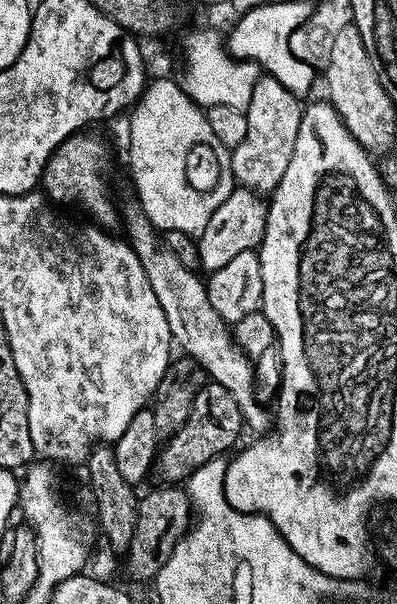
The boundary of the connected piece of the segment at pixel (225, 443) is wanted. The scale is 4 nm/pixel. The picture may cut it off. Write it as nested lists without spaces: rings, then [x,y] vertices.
[[[207,381],[192,404],[187,422],[174,435],[165,439],[164,445],[159,449],[156,474],[166,484],[185,483],[196,472],[196,468],[208,464],[208,460],[225,455],[225,450],[233,451],[239,445],[237,442],[241,434],[244,434],[244,423],[240,404],[236,404],[232,392],[228,392],[224,384]]]

